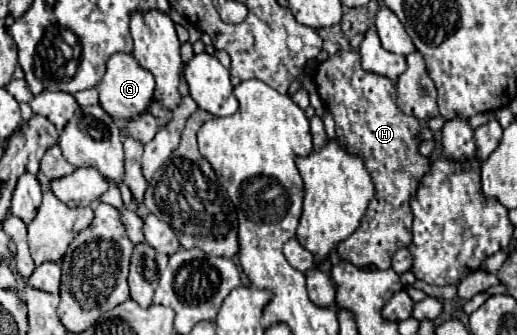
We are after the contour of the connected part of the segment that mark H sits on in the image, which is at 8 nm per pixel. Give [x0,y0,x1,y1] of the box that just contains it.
[312,49,430,269]

